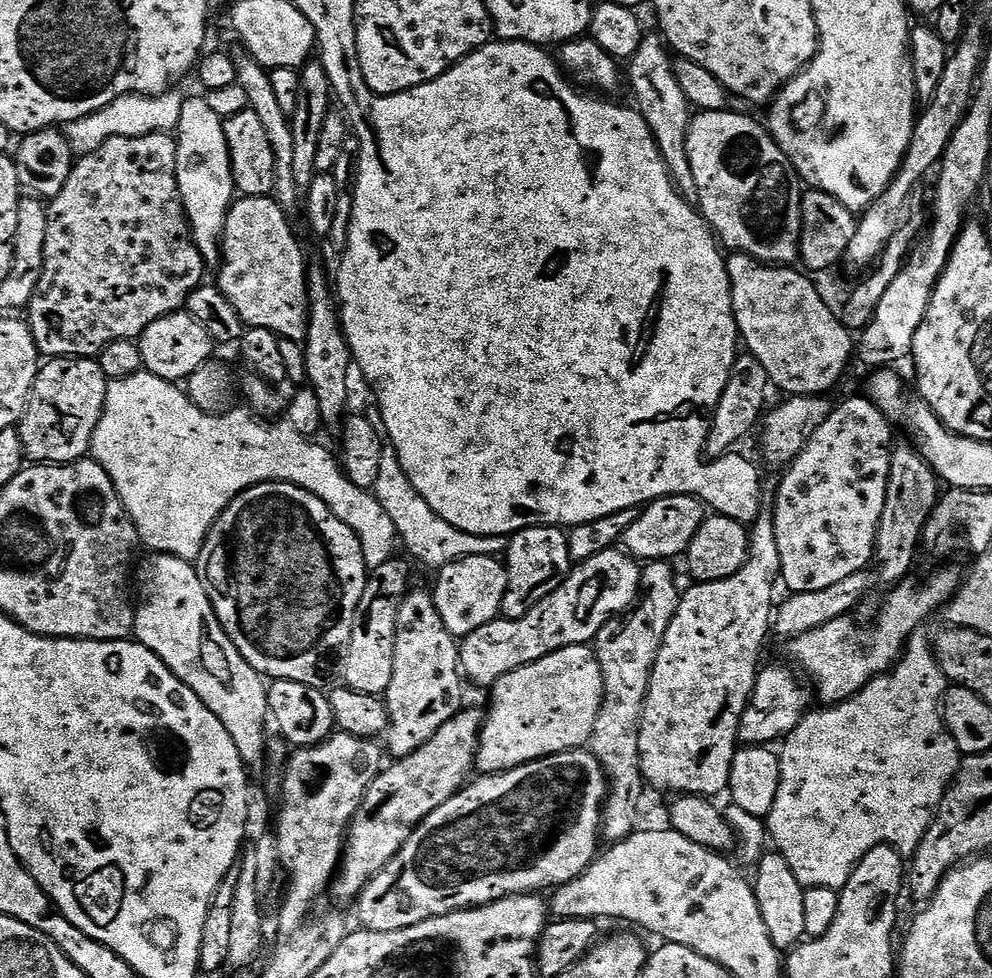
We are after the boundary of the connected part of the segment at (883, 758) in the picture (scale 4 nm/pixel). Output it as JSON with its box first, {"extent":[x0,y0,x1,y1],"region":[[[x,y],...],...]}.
{"extent":[766,630,962,890],"region":[[[917,630],[909,637],[904,645],[903,652],[896,662],[896,667],[883,676],[876,676],[856,696],[851,696],[846,702],[825,707],[824,712],[809,711],[800,724],[797,725],[783,741],[784,749],[779,749],[780,757],[780,785],[778,786],[778,798],[774,798],[772,813],[766,817],[768,832],[772,835],[775,851],[780,852],[790,862],[790,870],[794,870],[794,878],[810,888],[832,888],[839,890],[846,886],[850,874],[856,868],[856,863],[870,850],[877,848],[879,844],[889,844],[900,853],[901,857],[910,858],[918,850],[922,838],[928,827],[932,825],[932,817],[936,814],[936,808],[942,802],[942,798],[948,789],[948,783],[956,777],[956,771],[960,768],[962,753],[960,747],[954,742],[954,738],[944,727],[942,715],[942,701],[946,691],[946,681],[942,670],[936,664],[936,654],[933,645],[923,636],[923,631]]]}

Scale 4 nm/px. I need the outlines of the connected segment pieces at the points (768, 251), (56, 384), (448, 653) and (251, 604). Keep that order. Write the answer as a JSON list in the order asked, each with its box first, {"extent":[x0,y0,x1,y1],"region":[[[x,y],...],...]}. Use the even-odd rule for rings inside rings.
[{"extent":[686,111,802,265],"region":[[[697,111],[690,122],[686,154],[690,158],[690,170],[694,170],[694,182],[698,186],[698,211],[708,221],[709,228],[725,249],[744,252],[761,264],[795,265],[800,260],[802,181],[788,161],[788,155],[777,146],[769,129],[761,121],[760,125],[748,116],[732,111]]]},{"extent":[18,358,109,464],"region":[[[52,358],[41,363],[18,425],[25,457],[36,464],[73,464],[76,460],[85,459],[92,447],[94,430],[104,413],[109,383],[96,358]]]},{"extent":[386,590,462,757],"region":[[[409,590],[400,599],[398,618],[396,619],[396,641],[394,642],[394,674],[390,678],[390,686],[386,693],[388,710],[388,727],[386,739],[393,757],[412,756],[418,746],[422,746],[450,718],[461,711],[462,698],[462,667],[457,637],[446,630],[446,622],[442,622],[442,614],[438,614],[438,606],[434,606],[431,591],[416,592]]]},{"extent":[194,480,370,689],"region":[[[280,480],[255,484],[253,488],[247,488],[242,494],[238,494],[226,506],[226,510],[222,510],[222,514],[208,531],[202,550],[194,561],[194,567],[206,590],[208,601],[212,604],[214,614],[224,627],[224,633],[231,638],[234,646],[242,654],[242,658],[246,658],[246,662],[255,672],[272,680],[306,682],[306,686],[314,686],[318,689],[323,689],[327,680],[332,680],[335,676],[337,679],[341,675],[344,655],[348,653],[350,646],[350,630],[354,630],[354,614],[358,610],[358,602],[362,602],[362,594],[366,590],[370,569],[362,558],[362,546],[354,530],[346,526],[346,522],[339,520],[326,506],[326,502],[302,490],[297,484],[284,484]]]}]

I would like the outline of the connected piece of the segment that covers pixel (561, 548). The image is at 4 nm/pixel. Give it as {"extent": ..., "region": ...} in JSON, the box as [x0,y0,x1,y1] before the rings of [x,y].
{"extent":[500,524,574,620],"region":[[[539,524],[533,528],[524,528],[512,533],[506,549],[506,567],[508,569],[508,589],[502,598],[500,616],[505,620],[517,620],[526,615],[542,598],[549,596],[568,577],[574,567],[570,558],[568,538],[565,529],[560,526]]]}

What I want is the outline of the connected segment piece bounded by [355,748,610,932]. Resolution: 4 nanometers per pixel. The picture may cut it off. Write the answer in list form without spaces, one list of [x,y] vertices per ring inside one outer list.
[[[574,748],[570,752],[556,752],[552,756],[543,756],[540,760],[523,764],[517,768],[511,768],[505,772],[480,774],[475,778],[477,779],[476,781],[473,779],[471,782],[465,783],[459,792],[455,792],[450,799],[442,802],[442,806],[438,806],[438,810],[431,812],[413,830],[410,838],[406,838],[402,850],[398,850],[398,854],[394,854],[394,858],[390,858],[388,865],[361,890],[358,903],[355,905],[355,907],[357,906],[356,912],[360,915],[359,927],[361,929],[369,932],[406,930],[410,926],[418,926],[418,922],[429,920],[435,916],[445,916],[451,912],[458,912],[466,908],[481,908],[484,904],[502,899],[503,896],[536,894],[544,890],[540,888],[555,890],[562,884],[568,884],[572,880],[578,879],[592,865],[602,844],[604,801],[608,798],[610,785],[603,766],[600,765],[598,758],[591,750]]]

